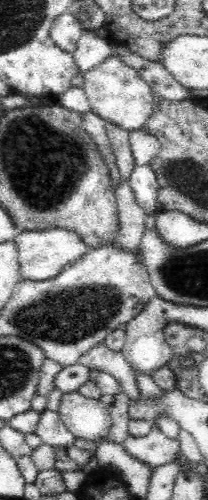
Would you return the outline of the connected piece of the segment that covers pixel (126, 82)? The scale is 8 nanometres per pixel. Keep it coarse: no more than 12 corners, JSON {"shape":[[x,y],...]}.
{"shape":[[118,55],[83,73],[93,113],[125,131],[153,111],[149,84]]}

